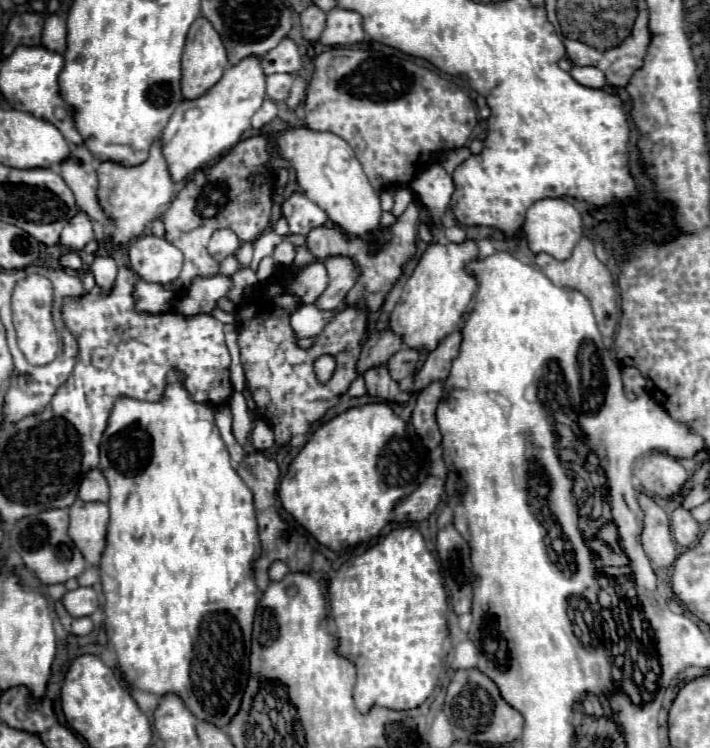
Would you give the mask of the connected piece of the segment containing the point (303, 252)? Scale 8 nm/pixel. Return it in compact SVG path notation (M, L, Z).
M299 246L299 248L297 248L297 256L295 256L291 268L301 268L301 266L307 266L307 264L311 264L311 262L315 262L315 256L313 256L305 246Z

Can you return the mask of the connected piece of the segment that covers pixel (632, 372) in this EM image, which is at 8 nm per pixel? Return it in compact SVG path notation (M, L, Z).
M623 368L621 378L623 378L623 386L627 392L633 392L637 396L641 396L645 392L645 378L639 374L639 370Z

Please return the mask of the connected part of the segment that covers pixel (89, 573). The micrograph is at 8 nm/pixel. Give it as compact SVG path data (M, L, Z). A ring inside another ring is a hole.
M87 568L79 578L79 586L93 586L95 582L99 582L99 572L97 572L97 568Z

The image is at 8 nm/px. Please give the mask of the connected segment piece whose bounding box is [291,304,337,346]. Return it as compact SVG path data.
M301 304L297 310L291 314L291 328L295 330L295 336L299 338L299 346L307 346L315 334L337 314L335 312L323 312L313 304Z

